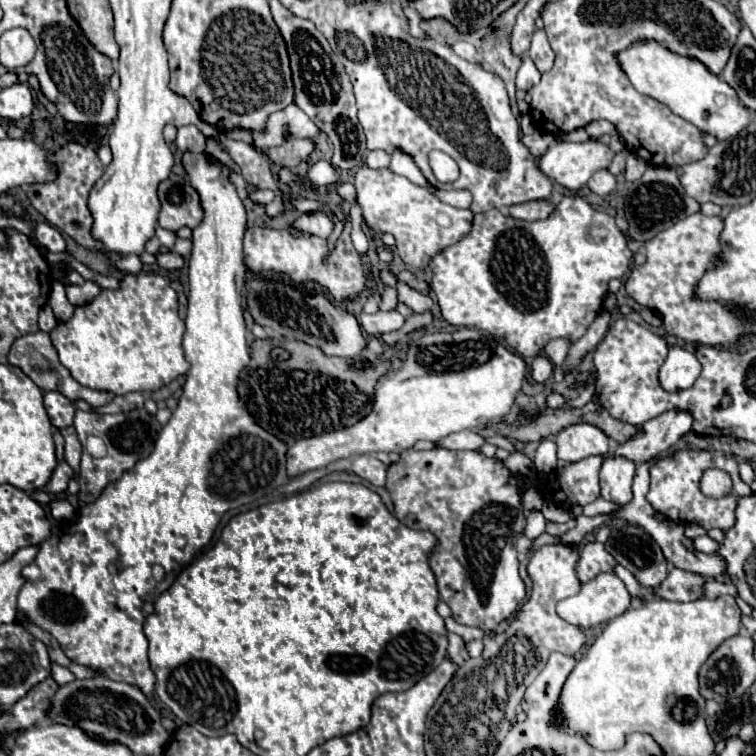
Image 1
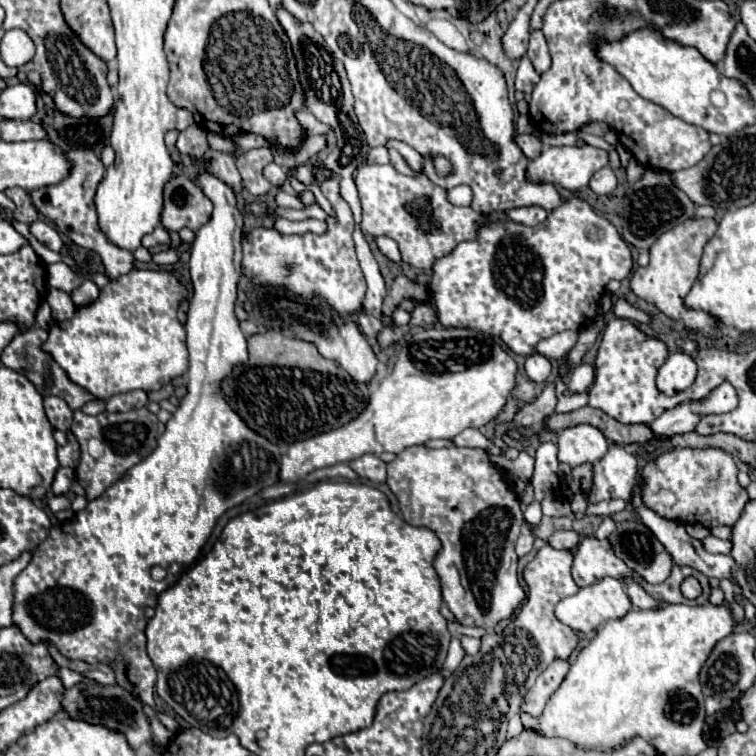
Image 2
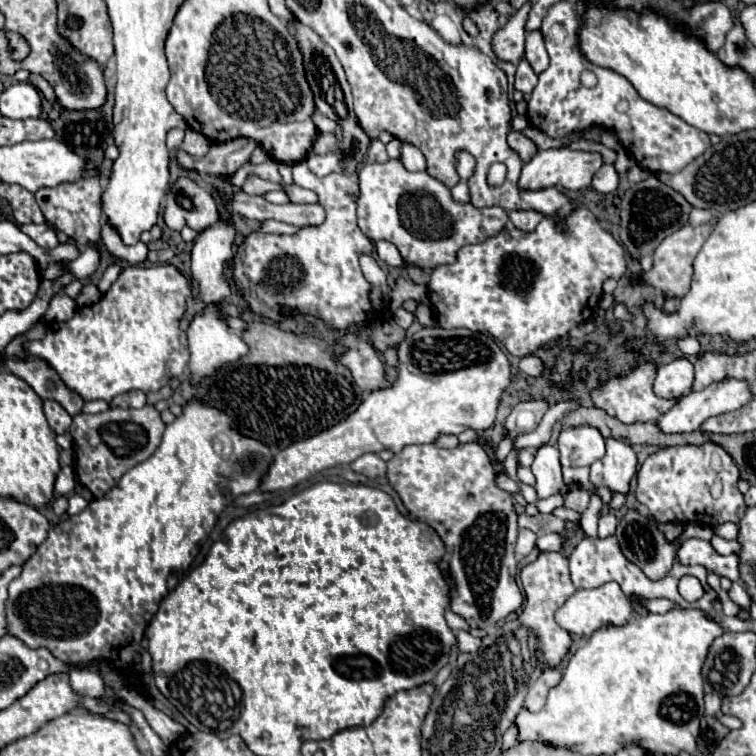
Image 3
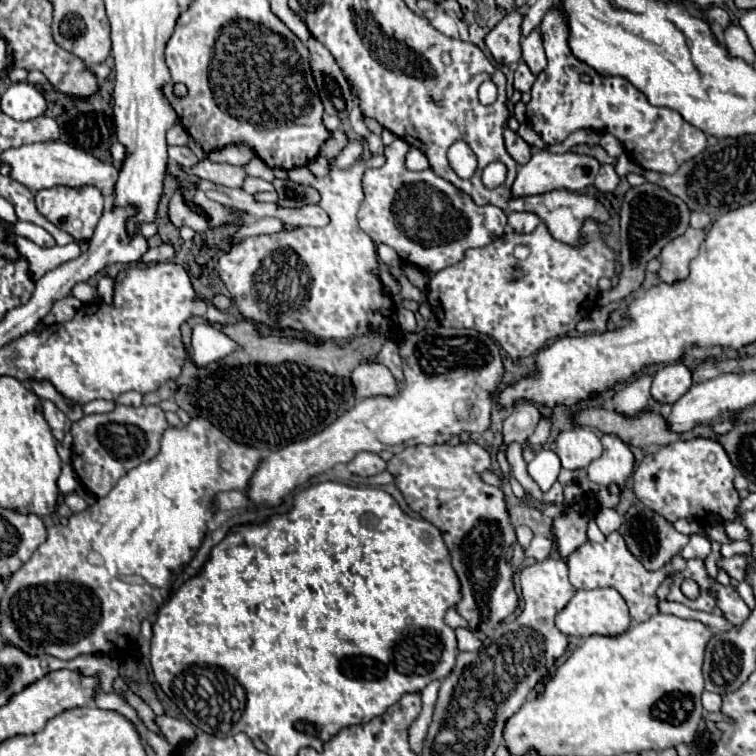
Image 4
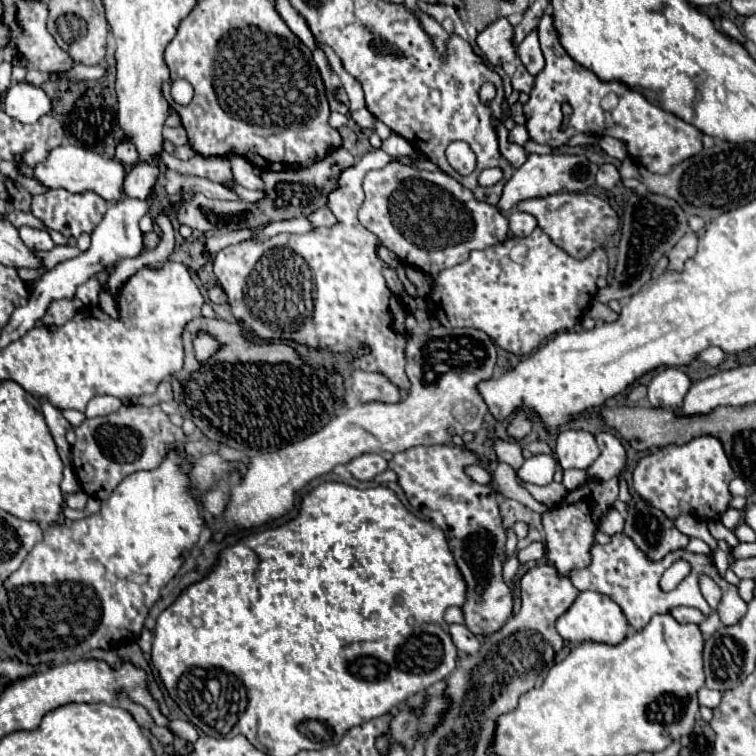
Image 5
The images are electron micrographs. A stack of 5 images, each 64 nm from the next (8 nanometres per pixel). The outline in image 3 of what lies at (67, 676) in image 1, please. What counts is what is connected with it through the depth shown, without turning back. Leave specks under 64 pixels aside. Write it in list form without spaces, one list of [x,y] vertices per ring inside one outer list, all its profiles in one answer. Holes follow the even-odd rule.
[[[70,672],[70,684],[78,694],[92,696],[92,698],[104,698],[104,684],[102,678],[94,672]]]

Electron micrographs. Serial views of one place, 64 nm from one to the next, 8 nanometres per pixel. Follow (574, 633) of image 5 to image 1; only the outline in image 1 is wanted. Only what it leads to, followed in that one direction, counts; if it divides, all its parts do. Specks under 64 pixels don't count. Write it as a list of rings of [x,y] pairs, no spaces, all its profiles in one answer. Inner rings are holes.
[[[598,574],[594,580],[582,584],[582,588],[576,596],[560,600],[556,606],[556,614],[562,620],[566,620],[568,624],[574,624],[584,630],[584,628],[592,628],[602,622],[608,622],[608,620],[624,614],[628,608],[630,608],[630,594],[628,594],[624,582],[616,574]]]

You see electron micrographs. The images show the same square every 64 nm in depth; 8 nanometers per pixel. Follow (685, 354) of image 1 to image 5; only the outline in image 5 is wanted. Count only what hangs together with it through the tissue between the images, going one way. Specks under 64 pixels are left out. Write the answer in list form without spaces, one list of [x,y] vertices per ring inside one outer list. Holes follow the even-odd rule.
[[[664,368],[648,384],[648,402],[652,408],[680,408],[686,392],[690,388],[690,378],[678,368]]]

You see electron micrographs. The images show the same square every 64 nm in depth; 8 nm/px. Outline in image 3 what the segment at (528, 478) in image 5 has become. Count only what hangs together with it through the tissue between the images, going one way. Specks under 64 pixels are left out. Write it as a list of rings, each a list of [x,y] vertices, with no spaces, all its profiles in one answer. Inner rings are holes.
[[[550,444],[538,448],[530,470],[536,476],[538,498],[548,498],[548,496],[560,492],[560,488],[564,486],[562,472],[560,472],[560,454]]]

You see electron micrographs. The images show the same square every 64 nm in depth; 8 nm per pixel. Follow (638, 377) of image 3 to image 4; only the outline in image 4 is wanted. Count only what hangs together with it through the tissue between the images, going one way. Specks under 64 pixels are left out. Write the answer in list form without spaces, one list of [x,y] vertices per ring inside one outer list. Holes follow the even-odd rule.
[[[640,376],[634,382],[616,390],[612,396],[614,410],[620,414],[626,414],[626,416],[632,416],[632,414],[638,414],[642,410],[654,408],[654,410],[662,412],[662,416],[668,416],[670,406],[668,404],[660,406],[654,402],[654,398],[650,396],[650,384],[652,384],[650,376]]]

